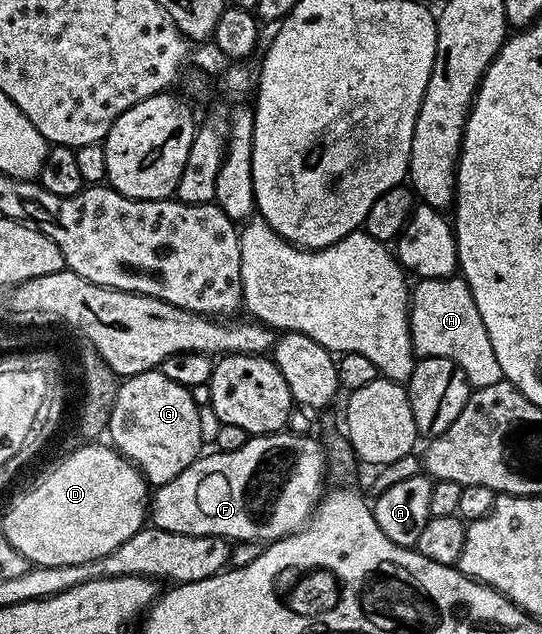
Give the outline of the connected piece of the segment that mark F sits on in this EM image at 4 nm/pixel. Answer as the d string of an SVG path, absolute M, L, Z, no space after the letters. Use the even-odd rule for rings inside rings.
M287 429L276 431L273 435L253 435L245 438L243 445L233 451L213 450L213 455L208 453L201 454L200 458L195 459L193 463L186 469L182 469L182 473L178 473L178 477L174 477L174 481L166 481L161 487L155 488L150 495L150 523L151 526L169 531L170 533L182 533L183 535L217 535L229 541L240 543L260 543L256 545L267 545L275 543L278 539L284 539L288 535L300 530L312 515L312 510L316 508L316 504L320 502L322 488L324 483L324 471L326 475L326 452L321 442L312 439L311 434L292 435Z

